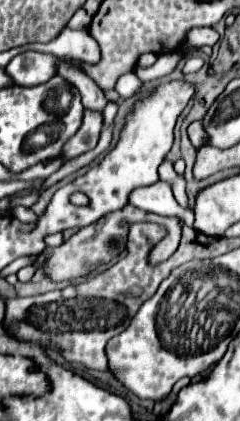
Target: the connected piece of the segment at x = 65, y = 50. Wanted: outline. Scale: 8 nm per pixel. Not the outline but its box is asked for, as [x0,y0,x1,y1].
[26,27,100,63]

